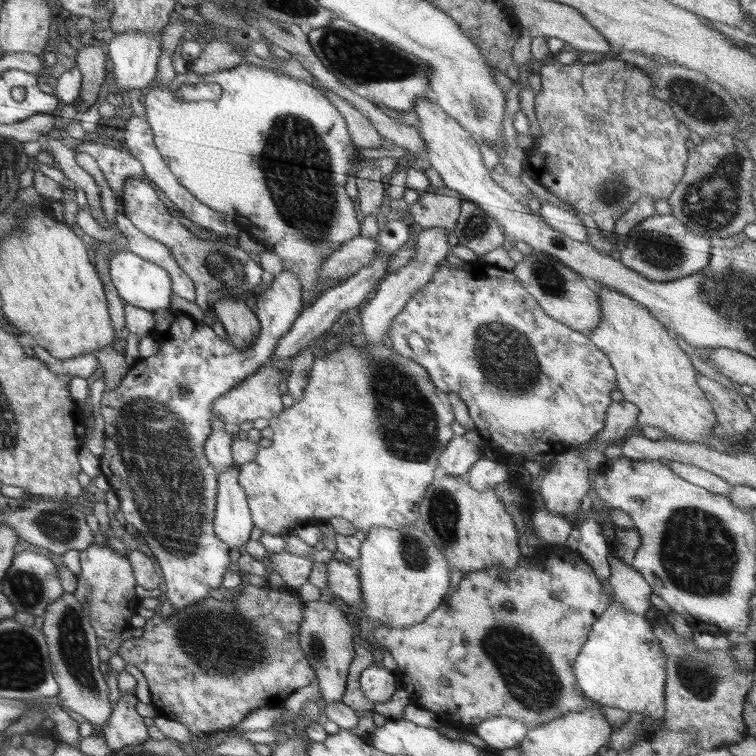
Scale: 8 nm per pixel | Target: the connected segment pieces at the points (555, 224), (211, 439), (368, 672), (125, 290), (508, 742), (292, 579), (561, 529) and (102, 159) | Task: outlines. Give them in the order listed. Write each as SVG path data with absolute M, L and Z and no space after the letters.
M548 201L541 202L539 212L546 224L563 232L568 238L584 243L588 241L586 227L576 214L572 214L568 210L564 210Z
M218 414L211 416L210 436L206 439L204 447L207 462L213 466L217 475L223 470L229 470L233 465L231 444L235 438L225 432L225 425L226 423L218 417Z
M372 664L364 669L359 681L364 696L374 703L388 702L399 684L397 675L385 669L382 664Z
M119 250L110 259L109 273L114 288L118 289L120 299L126 303L148 311L158 311L170 307L173 293L172 281L161 266L144 260L133 252Z
M509 716L489 718L472 728L488 746L497 749L514 748L526 736L528 726L521 720Z
M289 552L273 553L267 557L267 566L270 572L278 573L288 587L296 590L304 584L314 568L311 554L296 556Z
M537 507L531 515L535 534L548 544L563 544L568 538L571 528L564 516Z
M88 141L79 145L76 152L86 152L94 157L109 182L116 200L126 179L144 173L142 163L121 144L106 142L104 145Z

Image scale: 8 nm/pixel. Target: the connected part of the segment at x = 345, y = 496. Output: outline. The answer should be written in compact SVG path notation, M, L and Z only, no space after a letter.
M367 342L367 345L362 347L354 347L349 343L345 346L337 346L337 349L332 353L326 353L325 357L314 360L303 397L295 401L292 407L285 408L278 414L278 417L269 420L269 427L274 432L271 437L272 445L259 447L255 459L248 464L242 464L239 468L238 484L247 494L247 503L249 504L253 525L260 528L263 533L266 532L266 534L272 534L272 536L276 534L286 536L291 534L298 527L298 524L308 524L310 516L312 516L312 520L327 521L334 517L342 517L365 534L373 526L400 529L403 526L419 523L420 501L425 496L428 485L438 474L437 466L440 453L454 436L451 426L455 417L451 405L443 404L438 399L438 390L432 384L424 367L412 361L412 359L398 356L394 348L386 347L384 342L380 342L378 345L370 345Z

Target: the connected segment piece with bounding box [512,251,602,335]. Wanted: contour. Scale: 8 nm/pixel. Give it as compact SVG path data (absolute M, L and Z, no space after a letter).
M532 251L512 269L522 287L538 302L545 314L580 333L590 333L600 323L600 298L586 286L582 275L562 264L557 258L545 252Z

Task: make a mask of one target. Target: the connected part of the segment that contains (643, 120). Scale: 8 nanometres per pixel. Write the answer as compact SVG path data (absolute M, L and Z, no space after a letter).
M603 59L601 63L579 63L575 62L571 65L565 65L563 63L555 63L555 62L548 62L548 64L540 64L539 68L539 75L542 78L542 90L538 92L534 96L534 102L535 102L535 114L536 118L538 119L538 124L540 124L540 132L542 132L542 135L539 136L539 139L537 140L536 145L532 145L531 148L528 148L525 152L526 158L522 162L522 168L523 171L532 178L532 180L536 180L540 186L544 186L548 192L551 192L554 194L554 196L557 196L560 200L563 202L569 203L576 211L584 212L584 214L588 214L594 222L597 224L597 228L600 229L602 232L612 231L615 227L615 222L624 214L637 200L640 200L643 196L649 196L650 198L653 198L656 200L666 200L670 195L671 192L675 189L675 186L681 181L681 178L683 177L684 171L686 170L687 160L689 151L686 147L686 140L688 140L690 136L690 130L689 128L683 123L680 122L680 119L675 116L673 113L673 110L671 106L668 106L662 99L656 98L652 91L654 91L654 84L648 80L649 76L640 69L637 69L636 67L633 67L632 65L628 66L624 61L621 61L620 59L616 59L614 61L611 61L610 59Z

